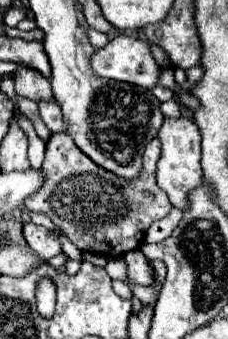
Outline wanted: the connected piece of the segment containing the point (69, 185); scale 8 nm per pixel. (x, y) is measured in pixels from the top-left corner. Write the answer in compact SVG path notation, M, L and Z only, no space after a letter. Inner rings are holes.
M55 133L47 141L43 169L47 169L47 185L25 201L33 213L47 215L79 251L95 251L105 257L123 257L129 251L139 249L145 231L155 219L165 217L171 211L171 201L155 183L155 165L161 153L161 145L153 139L143 153L141 175L135 181L117 177L115 173L95 165L81 149L75 149L71 137ZM149 189L153 199L149 201L143 191Z

